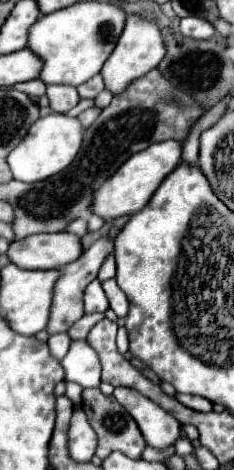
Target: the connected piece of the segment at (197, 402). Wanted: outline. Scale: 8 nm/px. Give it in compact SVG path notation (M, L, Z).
M176 393L176 399L178 399L182 405L186 405L186 407L190 407L190 409L194 409L194 411L212 411L212 403L210 403L208 399L204 399L204 397L200 397L200 395Z

